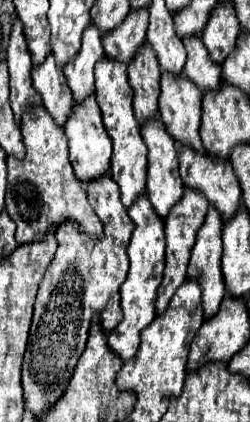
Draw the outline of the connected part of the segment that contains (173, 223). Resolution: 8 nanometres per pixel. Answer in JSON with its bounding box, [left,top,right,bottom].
[165,188,207,270]

